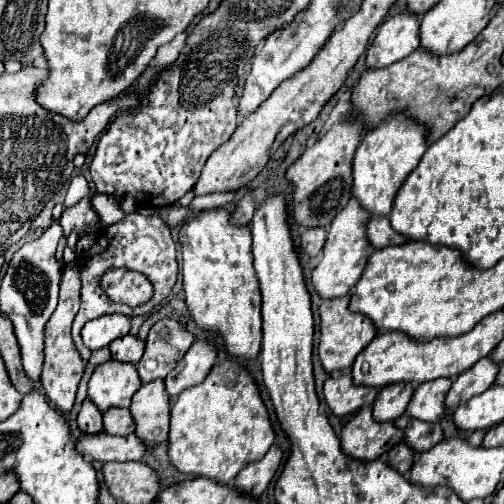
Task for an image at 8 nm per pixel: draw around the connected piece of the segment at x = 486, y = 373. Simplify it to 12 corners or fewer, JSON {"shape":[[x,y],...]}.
{"shape":[[480,359],[458,375],[444,409],[454,409],[494,383],[498,363]]}

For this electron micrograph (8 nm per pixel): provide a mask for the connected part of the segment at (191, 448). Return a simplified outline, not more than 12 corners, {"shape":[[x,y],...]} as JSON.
{"shape":[[234,359],[178,395],[168,457],[230,485],[274,443]]}

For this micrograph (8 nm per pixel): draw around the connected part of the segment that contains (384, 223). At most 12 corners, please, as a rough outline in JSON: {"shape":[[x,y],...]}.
{"shape":[[388,217],[366,223],[372,249],[402,245],[406,239],[392,231]]}

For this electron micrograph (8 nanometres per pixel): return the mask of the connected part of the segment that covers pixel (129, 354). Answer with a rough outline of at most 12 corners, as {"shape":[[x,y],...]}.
{"shape":[[124,335],[110,343],[112,359],[138,363],[144,341]]}

